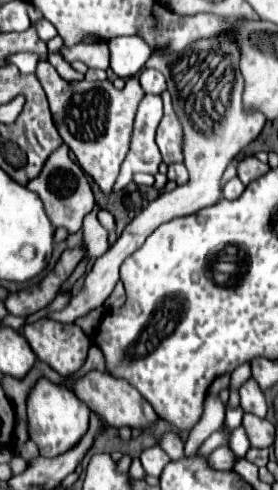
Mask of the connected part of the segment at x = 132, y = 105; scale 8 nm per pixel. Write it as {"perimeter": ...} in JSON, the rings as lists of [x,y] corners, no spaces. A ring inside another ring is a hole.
{"perimeter":[[[46,60],[38,62],[38,80],[48,96],[54,124],[64,144],[76,154],[76,160],[84,168],[84,172],[94,178],[104,194],[110,194],[114,190],[114,182],[118,180],[118,170],[126,158],[126,150],[130,150],[134,114],[138,110],[138,102],[144,98],[144,90],[134,76],[126,80],[124,90],[116,92],[112,82],[105,80],[106,71],[93,68],[89,68],[85,74],[85,79],[93,82],[66,82],[48,64],[50,62]],[[103,80],[104,82],[96,82]]]}

